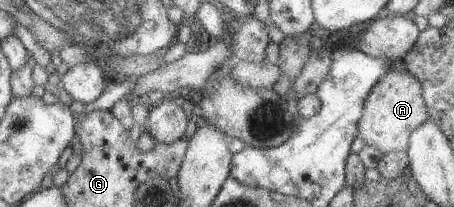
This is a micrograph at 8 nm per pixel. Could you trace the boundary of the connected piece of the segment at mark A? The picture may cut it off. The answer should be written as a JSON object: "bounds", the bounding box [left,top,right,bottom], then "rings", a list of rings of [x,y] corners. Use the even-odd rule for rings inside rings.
{"bounds":[358,70,429,152],"rings":[[[406,70],[385,73],[369,91],[363,105],[363,114],[359,119],[358,136],[367,146],[374,146],[381,152],[406,152],[411,131],[429,121],[419,81]]]}

